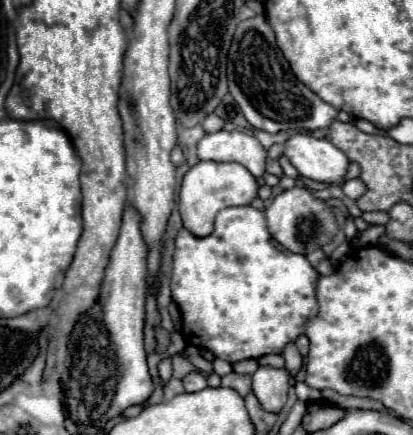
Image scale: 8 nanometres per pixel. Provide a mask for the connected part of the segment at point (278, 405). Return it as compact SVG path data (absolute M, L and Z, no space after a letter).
M259 366L257 372L253 374L253 394L259 398L261 406L269 412L279 412L287 400L287 388L289 388L289 380L283 380L283 368L275 370L273 366Z

